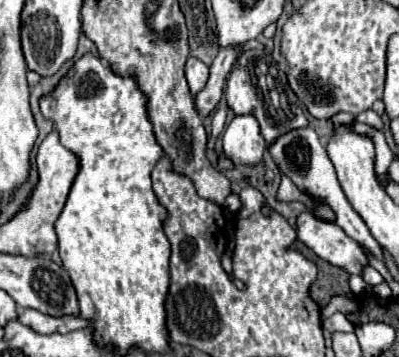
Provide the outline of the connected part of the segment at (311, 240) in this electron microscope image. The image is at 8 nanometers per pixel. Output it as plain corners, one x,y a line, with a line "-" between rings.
312,211
298,217
298,239
318,257
348,271
350,275
362,275
368,267
368,255
364,249
338,225
316,219

